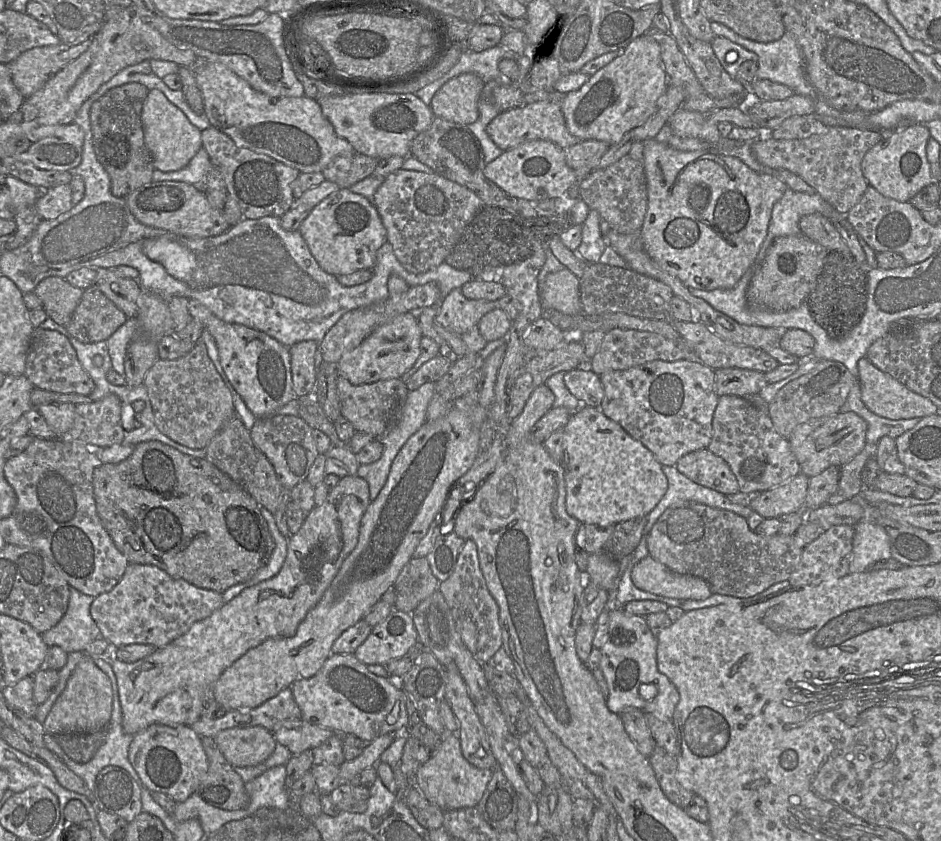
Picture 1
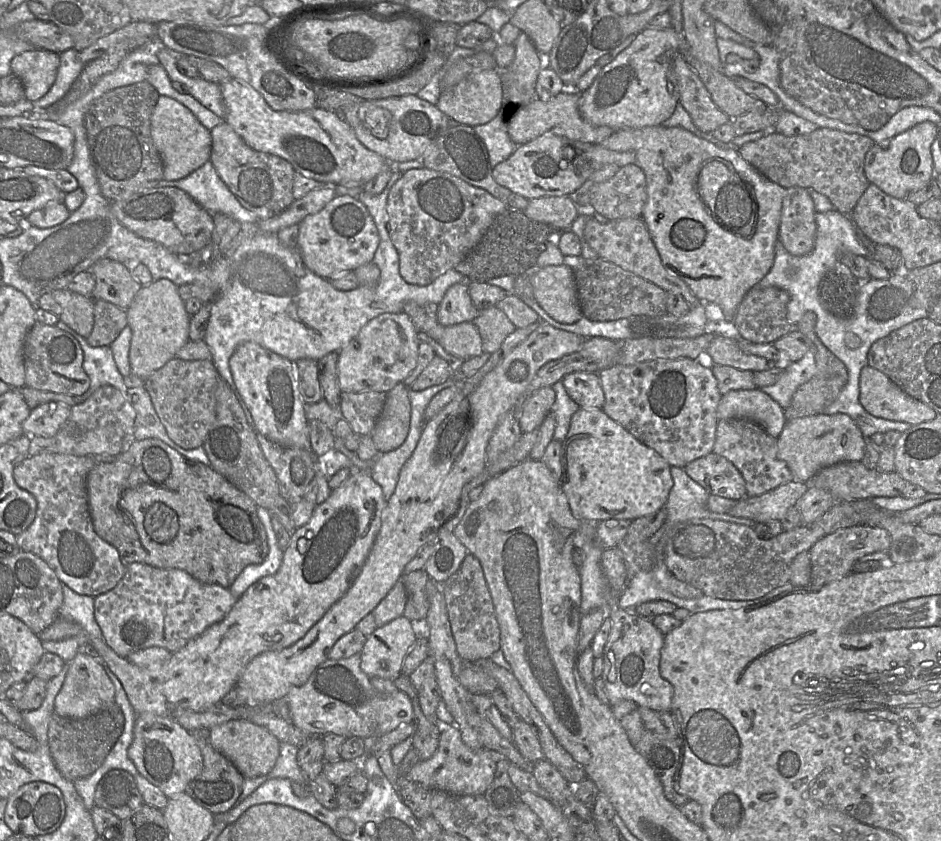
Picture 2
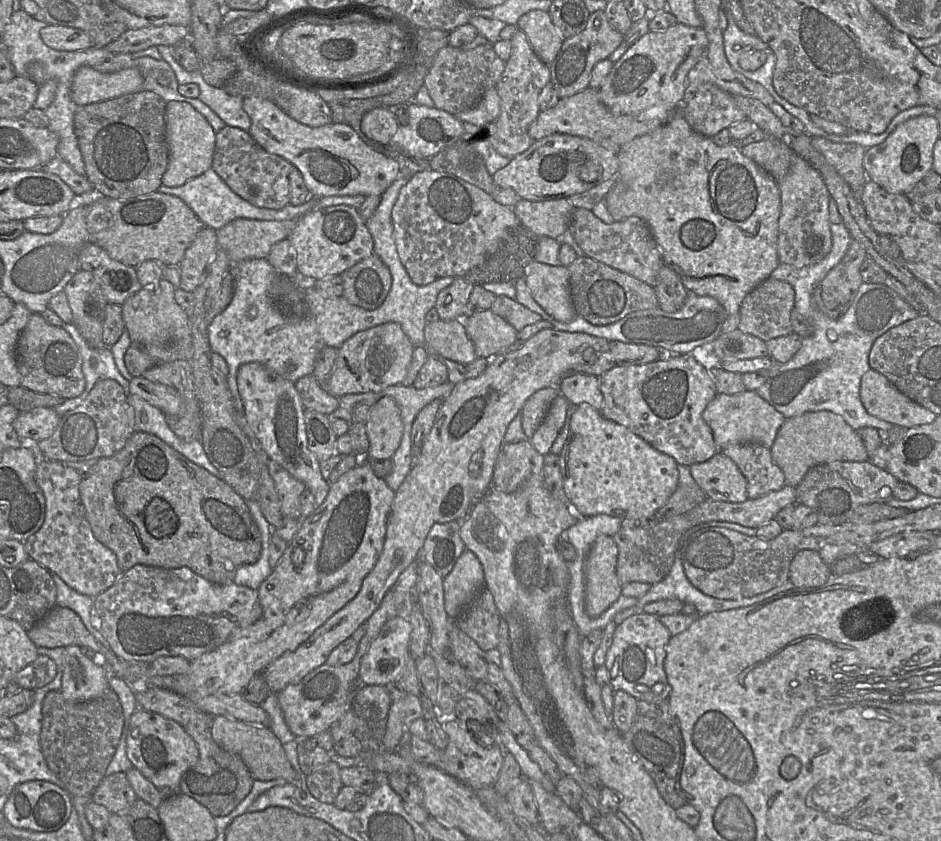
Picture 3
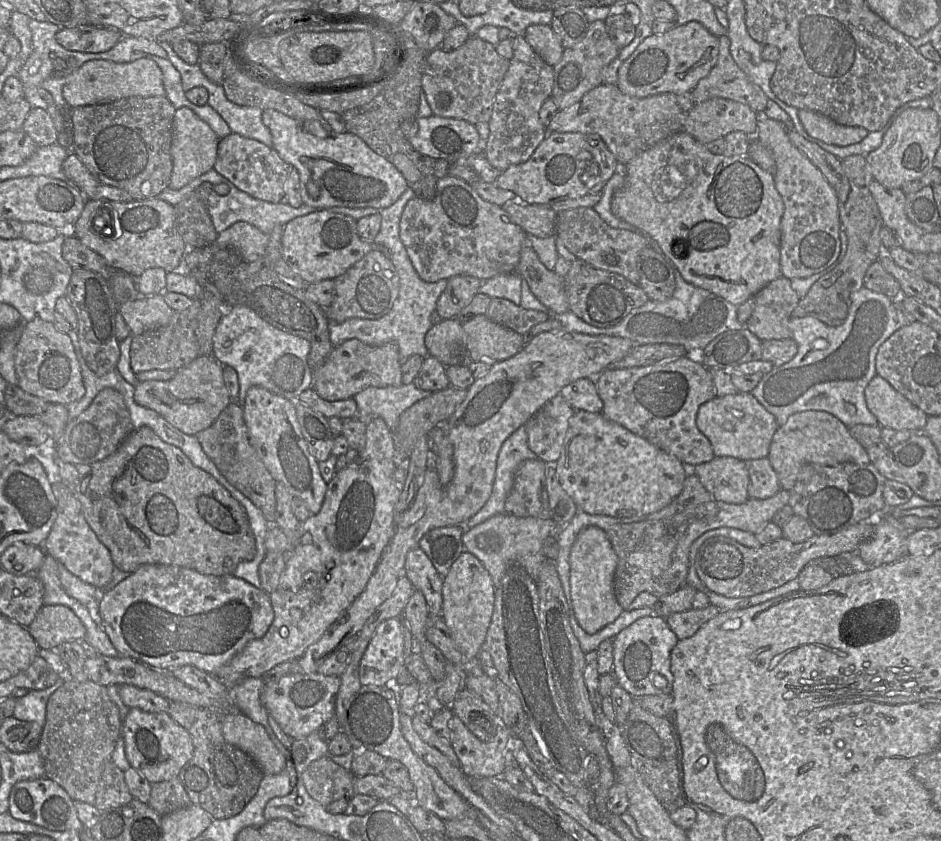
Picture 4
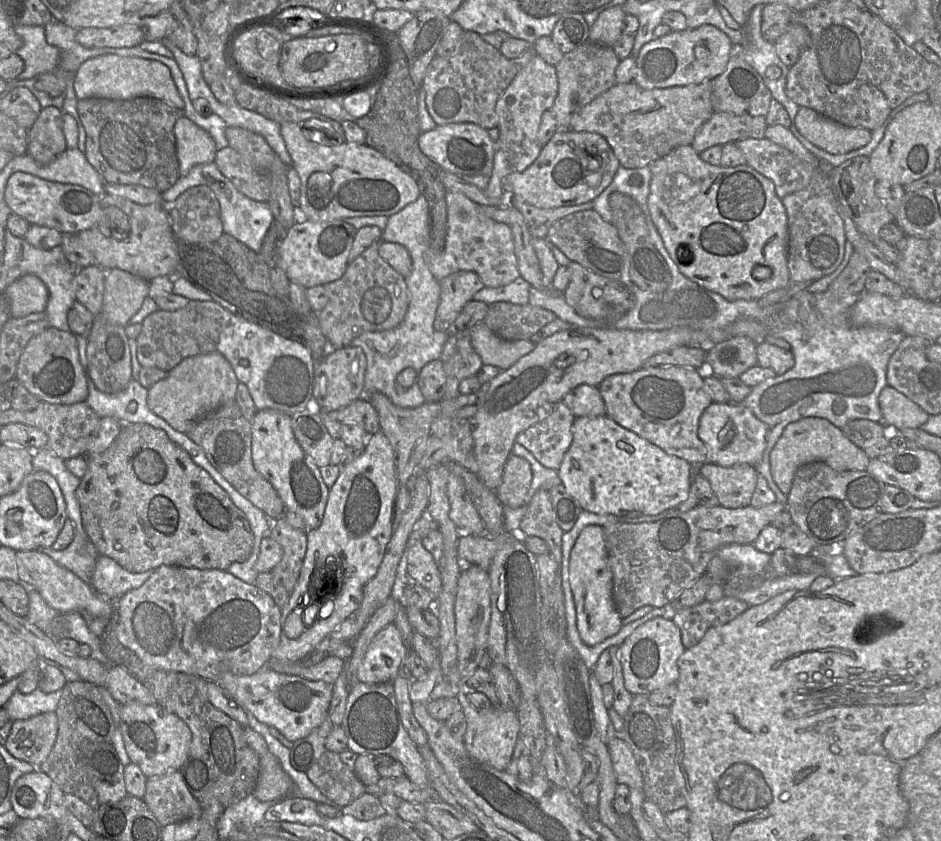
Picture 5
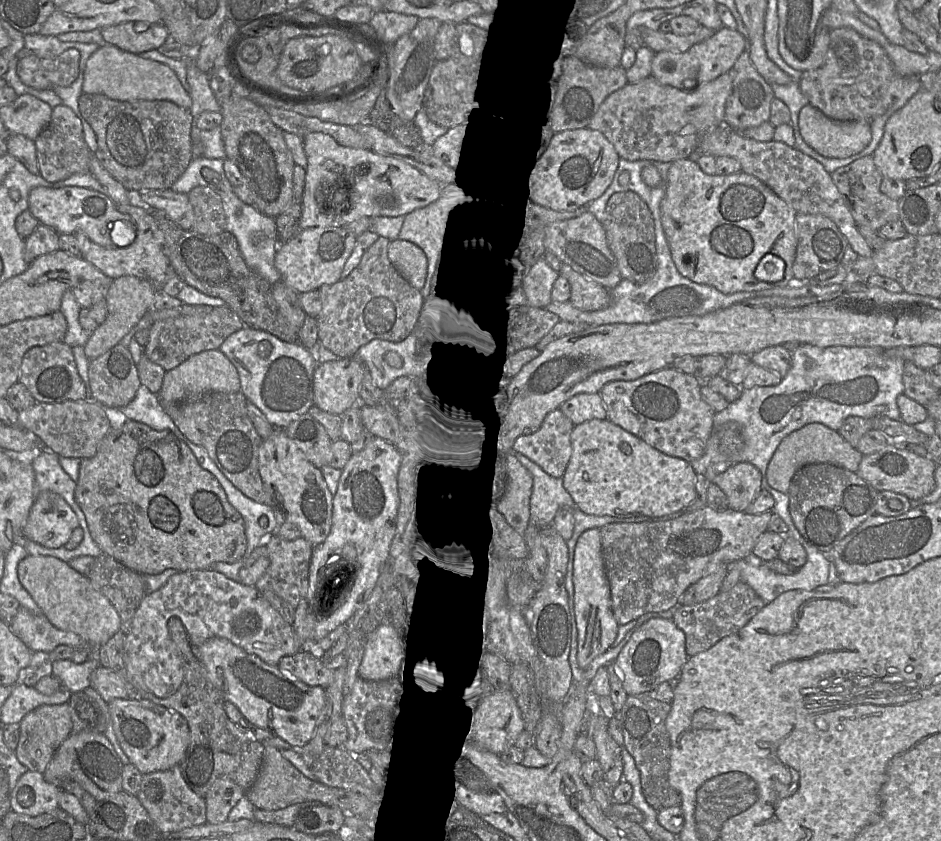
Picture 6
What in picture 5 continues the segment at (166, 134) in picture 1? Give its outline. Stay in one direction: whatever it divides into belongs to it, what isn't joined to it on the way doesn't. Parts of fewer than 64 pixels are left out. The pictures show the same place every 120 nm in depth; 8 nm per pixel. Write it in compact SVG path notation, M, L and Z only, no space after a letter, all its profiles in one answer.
M183 115L174 125L180 177L198 165L215 160L217 148L212 136Z

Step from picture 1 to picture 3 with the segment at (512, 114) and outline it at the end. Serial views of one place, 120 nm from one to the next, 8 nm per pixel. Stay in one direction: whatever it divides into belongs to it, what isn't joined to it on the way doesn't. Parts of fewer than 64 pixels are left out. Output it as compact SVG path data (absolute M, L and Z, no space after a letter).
M588 87L570 97L560 98L553 108L540 110L537 118L530 125L528 133L534 141L557 133L580 136L591 139L617 154L627 142L657 130L668 121L669 119L658 118L640 121L631 115L613 112L601 101L599 90Z

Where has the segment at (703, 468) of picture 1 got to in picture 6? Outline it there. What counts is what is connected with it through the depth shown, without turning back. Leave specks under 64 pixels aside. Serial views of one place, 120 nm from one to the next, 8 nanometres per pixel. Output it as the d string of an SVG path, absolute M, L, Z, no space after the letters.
M738 462L718 474L713 483L725 493L730 509L745 511L759 496L761 481L757 467L749 462Z

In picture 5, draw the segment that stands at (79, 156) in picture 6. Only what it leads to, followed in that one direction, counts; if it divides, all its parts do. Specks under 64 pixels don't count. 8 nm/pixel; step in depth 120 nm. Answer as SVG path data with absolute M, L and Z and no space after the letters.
M57 107L42 108L27 131L28 154L40 165L52 162L68 147L63 133L63 111Z

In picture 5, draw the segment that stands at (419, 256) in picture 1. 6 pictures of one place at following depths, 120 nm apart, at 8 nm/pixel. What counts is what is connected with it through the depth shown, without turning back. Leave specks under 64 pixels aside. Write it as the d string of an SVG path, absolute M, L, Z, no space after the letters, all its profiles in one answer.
M446 191L447 232L442 248L431 246L425 262L435 279L442 280L459 270L475 272L487 287L510 284L520 276L511 227L487 217L481 205L460 192Z

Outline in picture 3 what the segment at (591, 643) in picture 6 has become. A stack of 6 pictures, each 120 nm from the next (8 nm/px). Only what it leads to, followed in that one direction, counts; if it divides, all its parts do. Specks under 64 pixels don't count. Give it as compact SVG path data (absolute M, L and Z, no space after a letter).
M599 536L585 564L585 612L591 618L602 615L622 595L616 574L617 558L613 536Z

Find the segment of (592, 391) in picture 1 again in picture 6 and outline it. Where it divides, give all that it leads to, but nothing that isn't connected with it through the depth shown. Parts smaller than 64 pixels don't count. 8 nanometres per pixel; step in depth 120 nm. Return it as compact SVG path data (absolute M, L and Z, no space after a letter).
M578 393L559 407L574 425L591 419L606 419L607 411L600 393Z

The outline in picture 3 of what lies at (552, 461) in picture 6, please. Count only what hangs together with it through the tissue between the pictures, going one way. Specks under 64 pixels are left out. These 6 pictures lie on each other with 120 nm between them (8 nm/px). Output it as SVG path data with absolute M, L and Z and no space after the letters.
M559 393L530 438L531 444L538 453L546 455L551 452L551 447L564 426L568 407L568 400Z

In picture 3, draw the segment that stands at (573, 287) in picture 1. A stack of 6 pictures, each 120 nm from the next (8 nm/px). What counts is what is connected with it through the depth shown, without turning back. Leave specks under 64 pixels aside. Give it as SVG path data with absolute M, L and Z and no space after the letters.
M534 260L526 267L525 280L533 299L555 320L570 322L575 318L568 267Z

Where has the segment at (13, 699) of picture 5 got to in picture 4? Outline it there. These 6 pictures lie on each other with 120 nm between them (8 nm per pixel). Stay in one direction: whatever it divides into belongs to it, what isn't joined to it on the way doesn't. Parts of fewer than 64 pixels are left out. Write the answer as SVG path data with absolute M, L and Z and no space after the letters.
M65 676L42 690L29 690L24 696L16 699L13 717L20 721L35 722L44 727L46 721L46 705L49 697L65 682Z

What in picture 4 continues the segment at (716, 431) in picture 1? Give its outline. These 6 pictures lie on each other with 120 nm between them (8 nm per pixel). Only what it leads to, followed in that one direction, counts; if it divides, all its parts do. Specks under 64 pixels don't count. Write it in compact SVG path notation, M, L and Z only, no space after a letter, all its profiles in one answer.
M768 457L746 461L749 472L748 494L752 499L766 499L780 489L780 482Z

